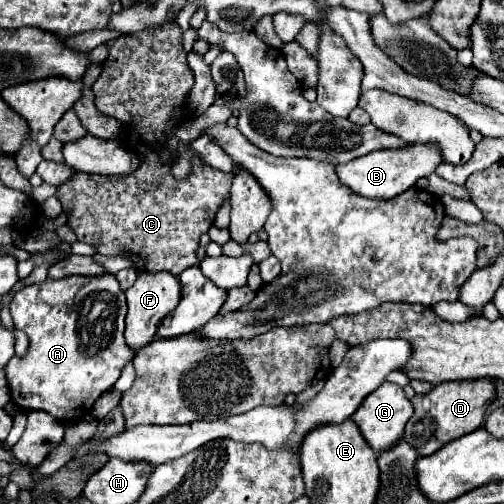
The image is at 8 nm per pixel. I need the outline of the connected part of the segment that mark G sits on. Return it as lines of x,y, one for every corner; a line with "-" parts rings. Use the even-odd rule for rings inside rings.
387,381
387,383
379,385
371,395
367,395
367,399
361,403
359,411
355,411
355,415
351,419
357,423
361,435
371,445
371,449
375,449
379,453
379,451
391,449
403,437
405,423
409,421
411,415
413,415
413,405
405,397
403,389
399,385

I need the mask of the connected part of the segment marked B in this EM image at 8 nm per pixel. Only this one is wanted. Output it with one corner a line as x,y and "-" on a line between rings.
409,143
407,147
401,149
387,149
387,151
375,151
371,155
363,155
351,163
343,163
335,167
335,171
339,179
357,195
371,199
391,199
413,187
417,179
429,177
441,161
443,155
439,155
439,147
431,147
431,143
421,143
421,145

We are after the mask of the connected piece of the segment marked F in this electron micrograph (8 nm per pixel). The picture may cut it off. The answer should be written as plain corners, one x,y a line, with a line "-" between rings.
143,271
143,273
139,273
135,285
125,291
125,295
127,295
127,307
129,307
127,319
125,319
125,323
127,323
125,341
133,351
137,351
139,347
145,347
147,343
155,341
155,333
157,333
161,319
179,305
181,285
179,285
179,279
167,271
163,271
163,273

